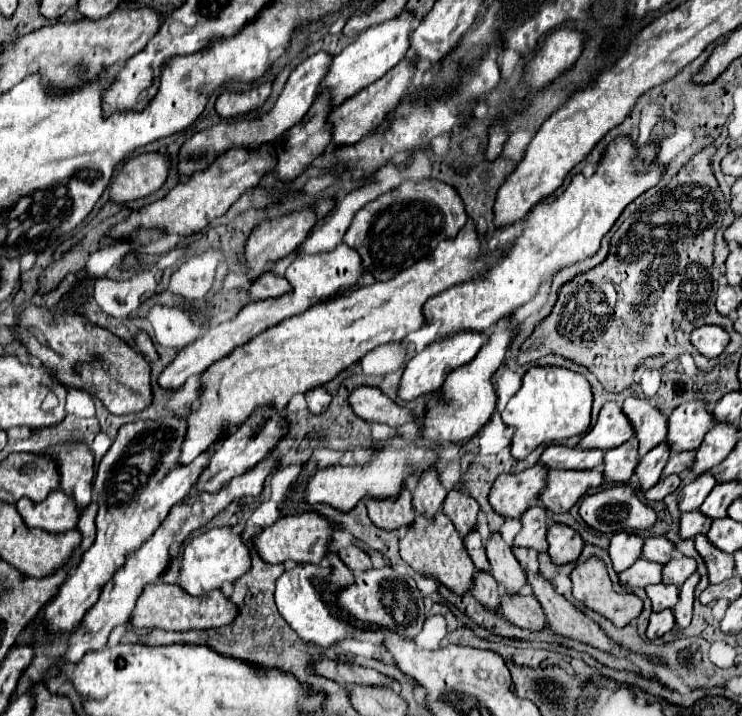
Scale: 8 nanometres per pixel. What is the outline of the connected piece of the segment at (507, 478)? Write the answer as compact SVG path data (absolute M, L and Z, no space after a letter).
M531 467L517 475L499 475L489 491L489 503L501 517L519 519L529 503L537 501L537 491L545 485L545 467Z

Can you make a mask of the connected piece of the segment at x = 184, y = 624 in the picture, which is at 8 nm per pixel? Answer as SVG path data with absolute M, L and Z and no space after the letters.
M155 583L147 585L143 593L137 599L137 605L131 613L131 627L141 629L165 629L165 631L189 631L189 629L211 629L211 627L223 627L233 621L233 615L237 615L237 607L225 599L221 591L209 591L201 597L191 597L181 593L177 585L165 585L165 583Z

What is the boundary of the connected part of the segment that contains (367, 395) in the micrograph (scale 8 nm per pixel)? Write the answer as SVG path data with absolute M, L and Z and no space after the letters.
M357 387L349 395L349 407L353 413L365 421L385 423L391 427L399 427L403 423L413 421L413 415L407 407L395 405L387 395L383 395L375 387Z

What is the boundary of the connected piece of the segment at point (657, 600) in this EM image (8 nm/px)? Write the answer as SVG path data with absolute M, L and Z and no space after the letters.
M663 583L653 585L653 587L645 587L645 593L651 599L651 607L655 613L659 613L663 609L673 609L679 599L677 591L679 589L675 585L663 585Z

